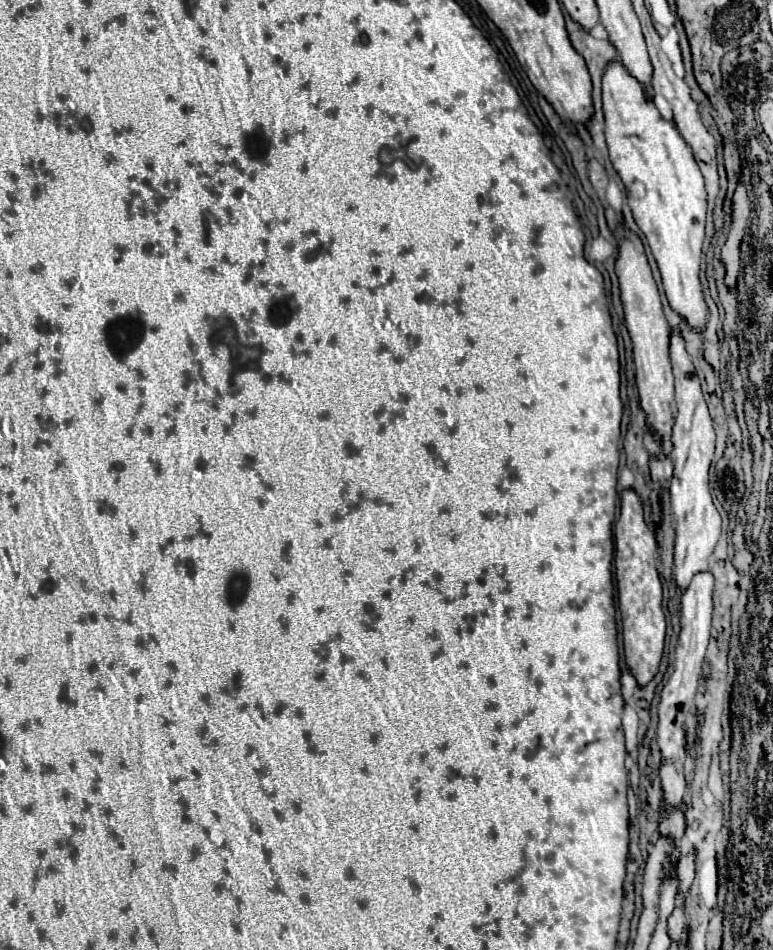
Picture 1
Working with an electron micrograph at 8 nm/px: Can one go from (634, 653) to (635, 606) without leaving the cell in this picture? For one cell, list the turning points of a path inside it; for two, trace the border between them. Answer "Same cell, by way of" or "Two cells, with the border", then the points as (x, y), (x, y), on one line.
Same cell, by way of (631, 630)

